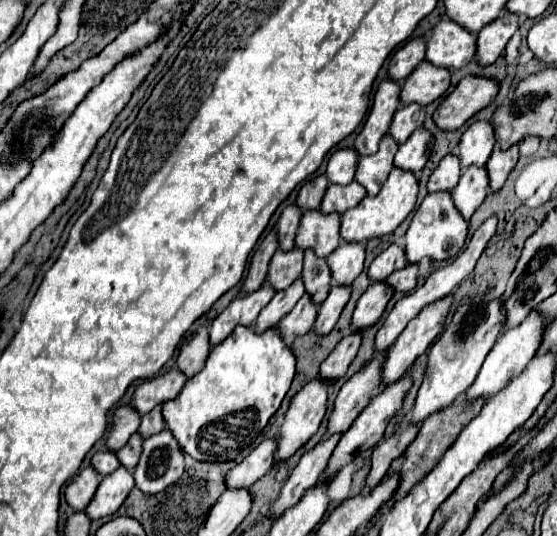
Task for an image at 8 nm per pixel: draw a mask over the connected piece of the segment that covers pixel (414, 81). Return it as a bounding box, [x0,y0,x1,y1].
[400,61,450,107]

